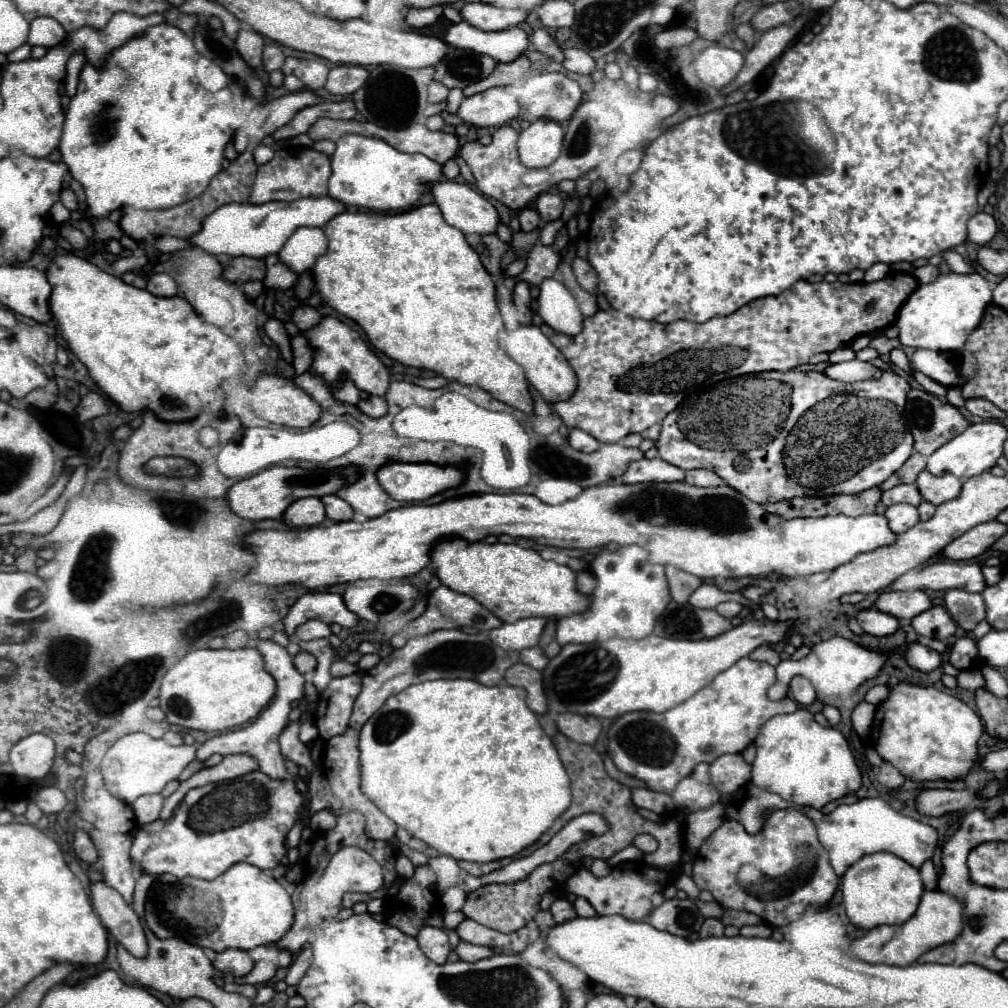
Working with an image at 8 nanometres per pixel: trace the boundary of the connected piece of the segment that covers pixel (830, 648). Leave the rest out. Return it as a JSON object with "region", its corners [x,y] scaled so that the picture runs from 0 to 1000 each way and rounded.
{"region":[[[827,631],[819,637],[813,637],[810,639],[804,649],[792,657],[788,655],[776,655],[772,661],[770,661],[770,677],[762,683],[762,692],[764,694],[776,694],[782,690],[782,680],[784,675],[794,669],[794,671],[800,671],[808,683],[810,683],[811,693],[816,697],[816,699],[824,699],[829,701],[829,692],[837,692],[843,690],[855,677],[859,677],[861,673],[867,673],[873,665],[873,661],[877,659],[877,649],[871,649],[871,647],[863,647],[859,643],[853,643],[851,639],[839,635],[839,633],[833,633],[833,631]]]}

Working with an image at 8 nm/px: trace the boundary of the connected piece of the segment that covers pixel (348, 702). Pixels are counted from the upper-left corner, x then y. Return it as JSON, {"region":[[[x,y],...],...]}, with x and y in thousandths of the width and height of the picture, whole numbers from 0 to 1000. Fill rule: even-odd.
{"region":[[[357,669],[329,673],[325,683],[319,687],[319,690],[323,692],[323,718],[313,720],[321,734],[327,734],[343,726],[349,708],[349,698],[355,687],[357,687]]]}

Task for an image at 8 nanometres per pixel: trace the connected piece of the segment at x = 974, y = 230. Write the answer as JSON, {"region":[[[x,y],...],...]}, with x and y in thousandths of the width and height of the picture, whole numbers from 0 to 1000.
{"region":[[[970,210],[960,218],[960,238],[968,240],[968,242],[978,242],[986,236],[986,232],[990,230],[988,218],[984,212],[978,210]]]}

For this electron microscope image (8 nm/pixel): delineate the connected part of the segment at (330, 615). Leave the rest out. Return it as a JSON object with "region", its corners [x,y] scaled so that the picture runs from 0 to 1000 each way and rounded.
{"region":[[[306,587],[294,595],[282,614],[282,625],[286,633],[292,633],[294,623],[310,613],[315,613],[323,619],[337,619],[339,623],[351,623],[357,617],[357,613],[343,603],[337,589]]]}

